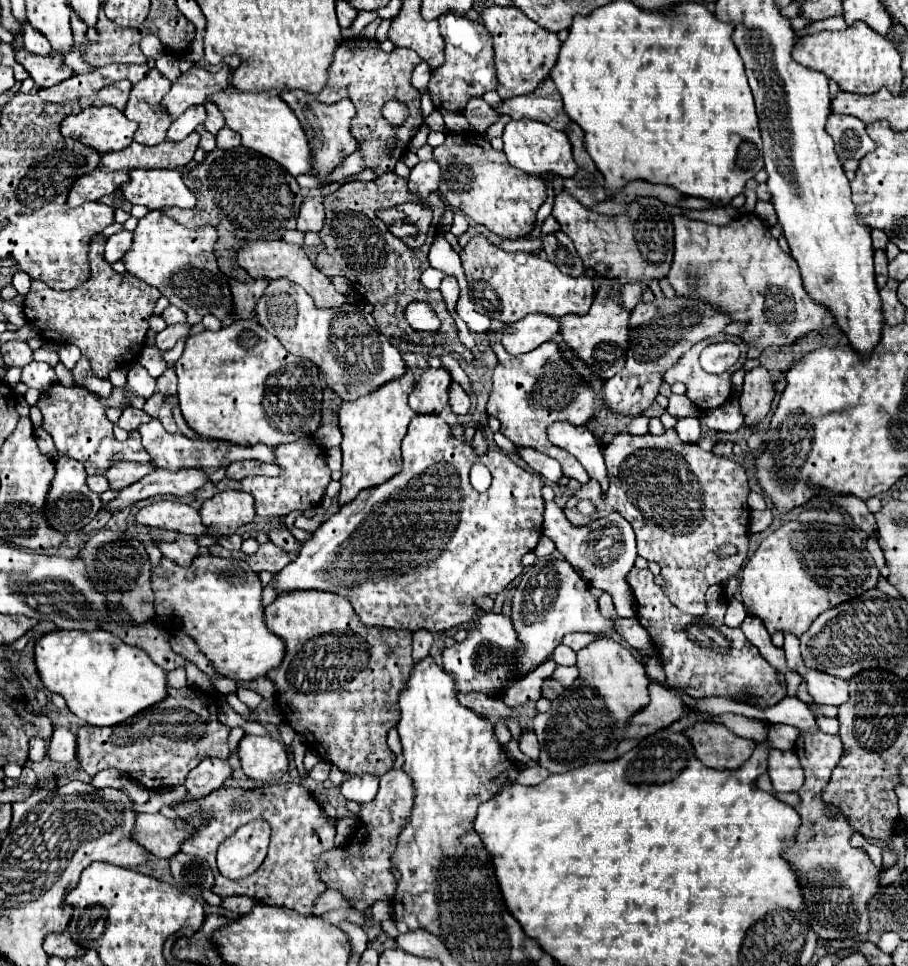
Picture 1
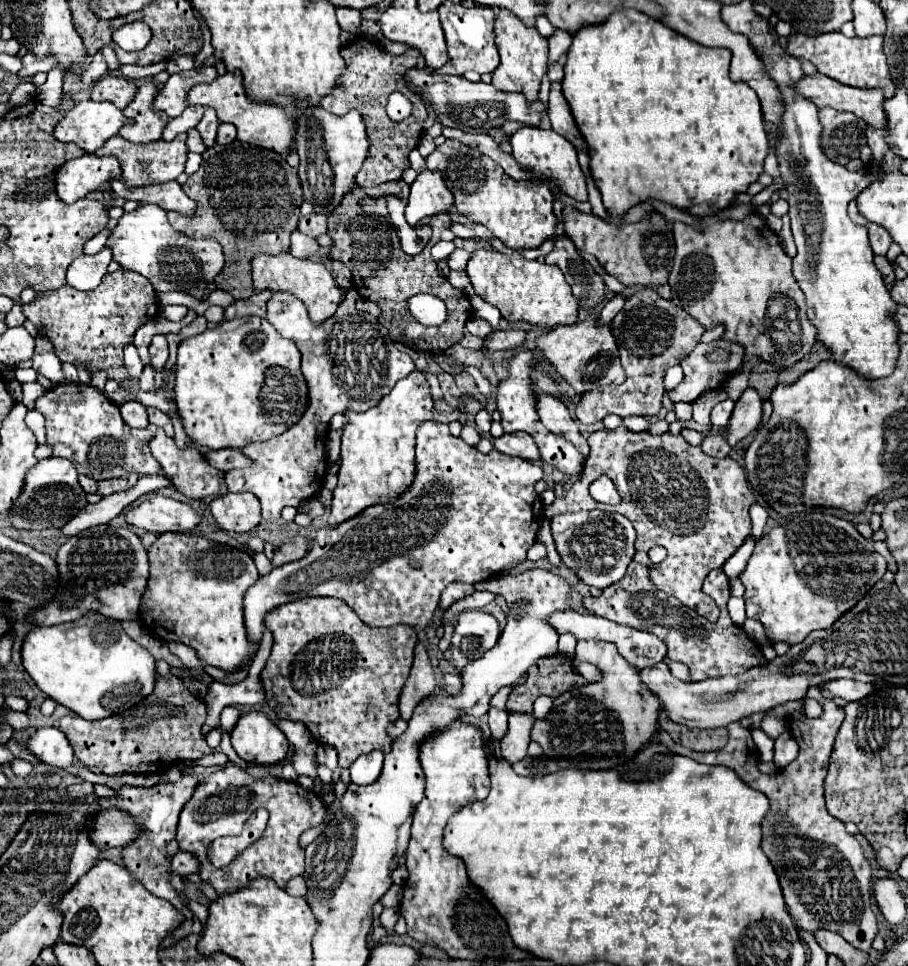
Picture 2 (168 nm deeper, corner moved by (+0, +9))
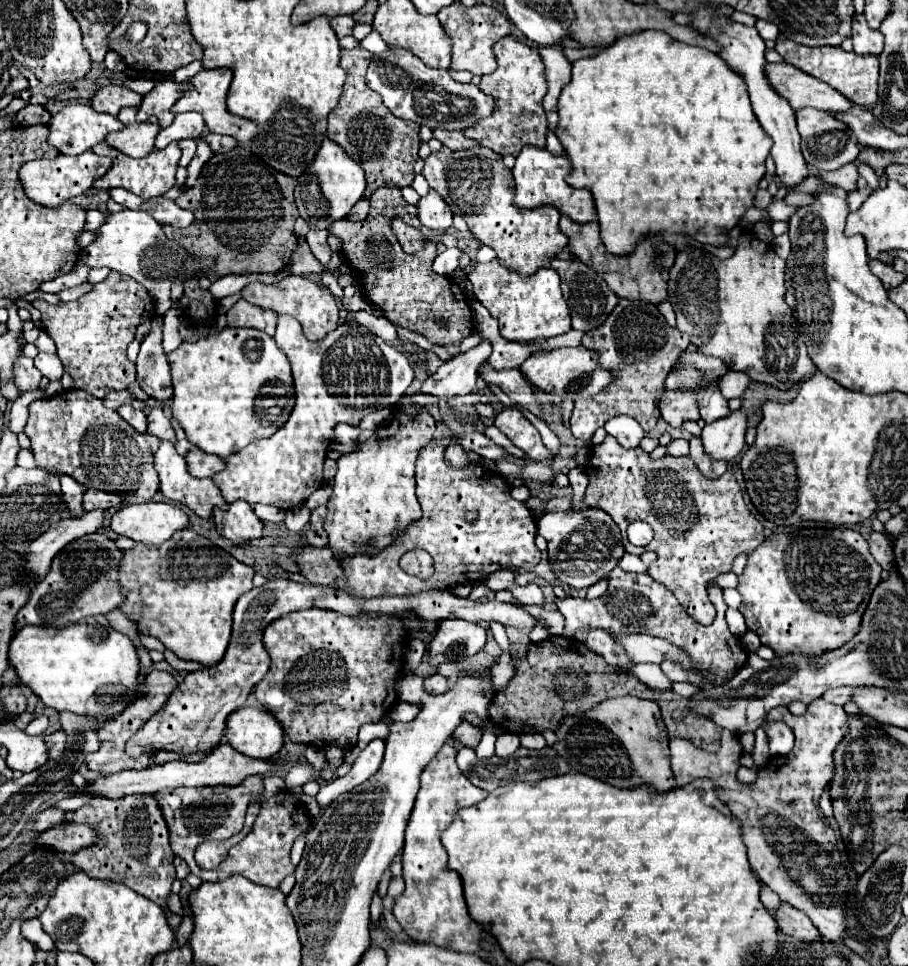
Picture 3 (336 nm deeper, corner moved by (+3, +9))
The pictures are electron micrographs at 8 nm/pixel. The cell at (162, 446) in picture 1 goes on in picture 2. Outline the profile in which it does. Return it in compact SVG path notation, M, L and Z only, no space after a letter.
M156 430L154 438L150 440L150 450L154 458L162 464L162 472L172 480L174 488L178 488L184 496L188 498L208 498L208 496L222 496L226 494L226 482L224 482L224 472L216 470L206 462L204 452L200 452L192 442L186 448L178 448L172 436L166 436L164 430Z

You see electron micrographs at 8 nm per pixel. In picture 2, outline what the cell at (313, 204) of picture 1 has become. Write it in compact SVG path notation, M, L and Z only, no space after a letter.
M308 214L308 216L302 216L300 222L298 222L298 230L306 236L320 236L326 232L326 214Z

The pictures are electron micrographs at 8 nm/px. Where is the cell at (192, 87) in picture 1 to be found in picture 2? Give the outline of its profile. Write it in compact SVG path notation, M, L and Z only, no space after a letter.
M202 66L198 70L182 70L168 78L168 82L162 86L158 96L154 98L152 108L166 112L170 118L180 116L182 110L186 110L188 92L192 86L202 82L212 82L218 76L214 66Z

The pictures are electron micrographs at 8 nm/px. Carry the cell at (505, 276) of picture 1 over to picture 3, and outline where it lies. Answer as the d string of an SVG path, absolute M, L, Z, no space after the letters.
M493 260L489 264L477 264L469 274L469 282L473 284L475 298L499 320L501 336L509 342L535 342L571 330L569 308L561 296L559 274L553 268L541 268L533 276L521 276Z

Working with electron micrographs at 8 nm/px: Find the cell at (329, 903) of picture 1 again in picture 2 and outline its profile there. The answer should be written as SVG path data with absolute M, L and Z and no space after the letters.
M302 876L294 878L294 882L288 882L288 886L286 886L286 892L292 896L306 896L306 890L308 890L308 886Z

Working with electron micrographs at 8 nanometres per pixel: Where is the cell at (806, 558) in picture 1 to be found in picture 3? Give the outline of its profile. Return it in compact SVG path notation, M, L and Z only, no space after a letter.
M801 528L797 534L771 534L747 560L747 566L743 574L739 576L737 590L743 596L743 604L739 612L745 616L745 624L751 632L755 632L763 646L769 646L777 656L785 654L807 654L811 658L817 658L819 654L827 650L835 650L837 646L843 646L847 640L851 640L859 632L859 622L863 618L863 612L867 608L867 602L875 590L875 586L881 582L881 566L875 562L875 558L869 552L867 540L855 532L855 530L843 530L843 528Z

